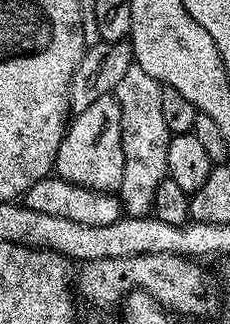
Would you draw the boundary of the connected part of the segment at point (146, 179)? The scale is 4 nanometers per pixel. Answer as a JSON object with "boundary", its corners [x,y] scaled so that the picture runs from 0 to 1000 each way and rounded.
{"boundary":[[[570,201],[557,225],[504,262],[496,302],[530,340],[530,444],[539,448],[539,559],[504,593],[530,617],[530,648],[565,670],[635,670],[661,651],[678,571],[730,549],[730,448],[743,410],[713,386],[696,287],[709,259],[678,253],[626,213]]]}

